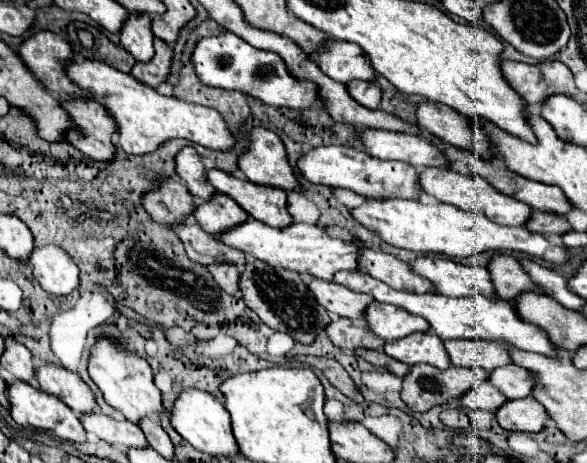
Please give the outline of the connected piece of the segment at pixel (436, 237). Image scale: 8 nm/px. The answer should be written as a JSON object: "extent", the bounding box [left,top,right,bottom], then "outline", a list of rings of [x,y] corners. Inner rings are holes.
{"extent":[352,196,568,264],"outline":[[[430,196],[428,204],[418,202],[418,200],[366,200],[360,208],[352,210],[354,218],[368,226],[370,230],[378,232],[384,242],[414,250],[420,254],[434,252],[434,254],[444,254],[450,258],[470,258],[482,252],[524,252],[536,258],[542,258],[552,264],[566,264],[568,262],[568,252],[564,246],[556,246],[550,240],[546,240],[542,234],[530,232],[524,226],[510,228],[510,226],[500,226],[492,220],[488,220],[484,214],[472,214],[458,210],[456,206],[450,206],[446,202],[440,202],[436,196]]]}

